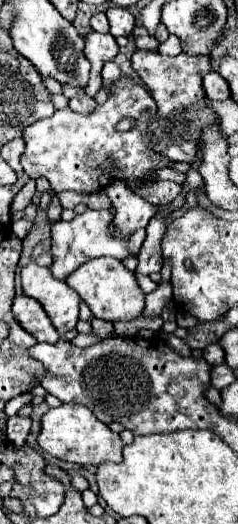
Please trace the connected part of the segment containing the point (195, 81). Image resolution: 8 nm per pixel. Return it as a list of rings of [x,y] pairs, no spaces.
[[[136,50],[132,56],[132,68],[140,74],[144,84],[152,90],[152,98],[158,104],[158,116],[148,128],[154,150],[172,158],[174,162],[194,162],[196,144],[200,142],[200,128],[206,124],[216,124],[214,110],[206,106],[202,76],[212,70],[208,56],[190,56],[186,52],[178,56],[164,56],[160,52]]]

